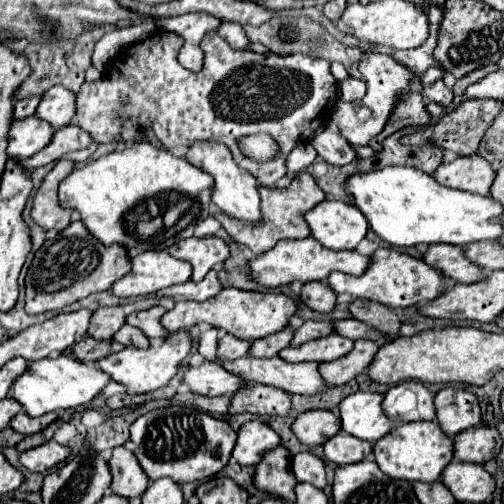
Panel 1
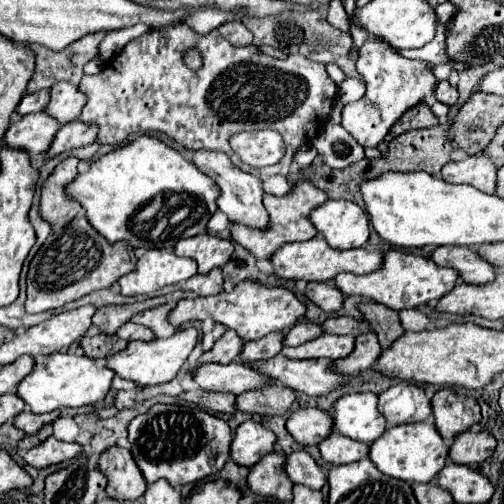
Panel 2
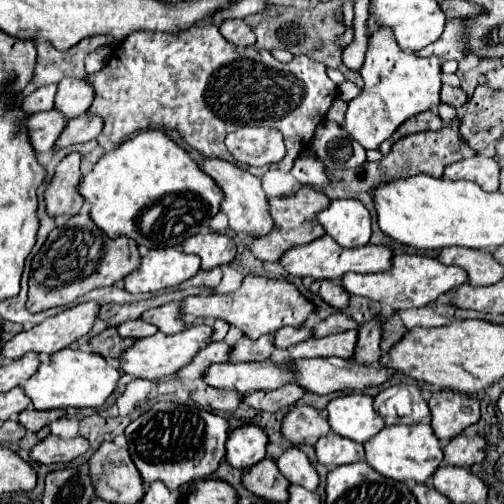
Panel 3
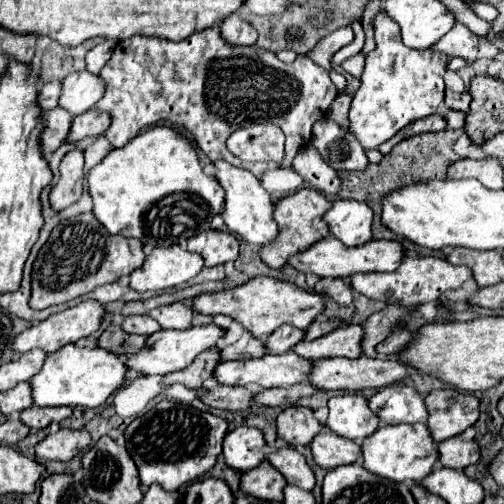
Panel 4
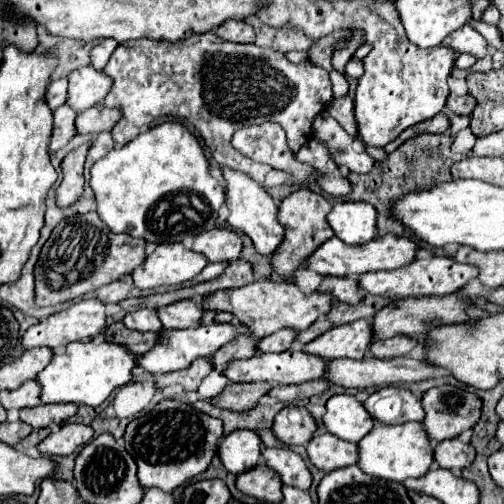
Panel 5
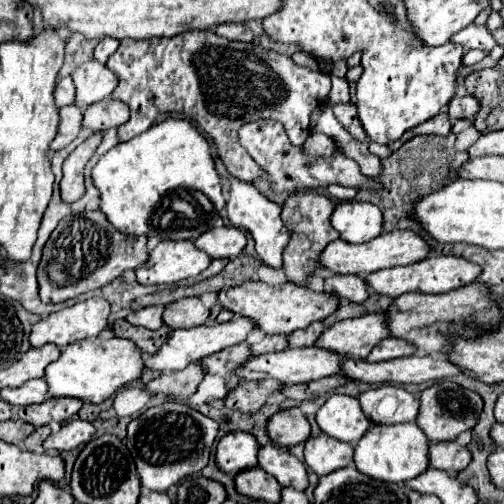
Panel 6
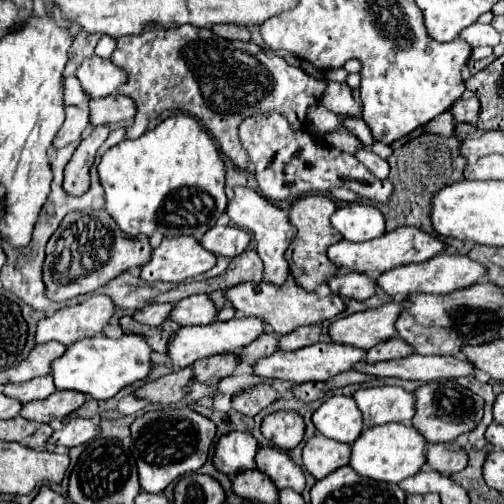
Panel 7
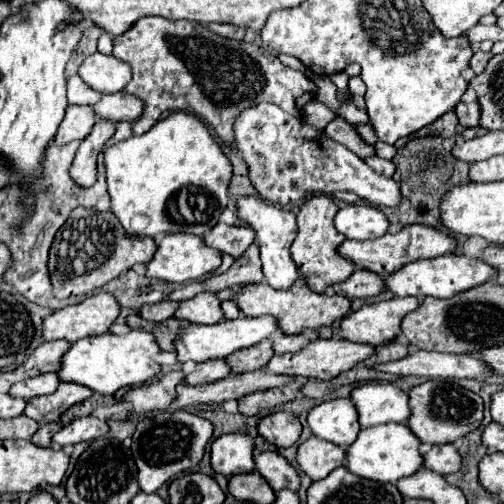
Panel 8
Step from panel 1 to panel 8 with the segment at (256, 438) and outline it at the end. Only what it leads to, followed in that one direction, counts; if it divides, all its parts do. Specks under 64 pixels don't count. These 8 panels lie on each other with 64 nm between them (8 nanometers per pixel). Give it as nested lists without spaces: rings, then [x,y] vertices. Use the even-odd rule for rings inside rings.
[[[224,434],[212,442],[212,468],[224,476],[254,472],[253,452],[250,434]]]

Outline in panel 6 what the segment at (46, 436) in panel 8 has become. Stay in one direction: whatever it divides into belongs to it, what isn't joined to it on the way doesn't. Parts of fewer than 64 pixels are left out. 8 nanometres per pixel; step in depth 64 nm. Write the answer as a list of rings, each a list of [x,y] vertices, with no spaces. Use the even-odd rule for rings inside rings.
[[[42,426],[42,428],[36,428],[26,440],[24,440],[24,446],[26,446],[26,450],[38,450],[40,446],[42,446],[42,442],[44,442],[44,438],[50,434],[50,428],[48,426]]]

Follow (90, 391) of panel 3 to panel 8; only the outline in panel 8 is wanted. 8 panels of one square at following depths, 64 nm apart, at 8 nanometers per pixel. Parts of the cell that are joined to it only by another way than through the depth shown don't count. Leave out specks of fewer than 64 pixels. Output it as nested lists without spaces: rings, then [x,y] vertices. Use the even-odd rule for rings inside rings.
[[[130,330],[124,336],[114,336],[114,334],[88,336],[74,342],[70,350],[62,356],[58,378],[60,382],[74,382],[92,388],[102,396],[112,396],[116,390],[124,386],[134,386],[152,380],[160,372],[160,366],[154,362],[154,356],[158,352],[160,348],[154,336],[142,330]]]

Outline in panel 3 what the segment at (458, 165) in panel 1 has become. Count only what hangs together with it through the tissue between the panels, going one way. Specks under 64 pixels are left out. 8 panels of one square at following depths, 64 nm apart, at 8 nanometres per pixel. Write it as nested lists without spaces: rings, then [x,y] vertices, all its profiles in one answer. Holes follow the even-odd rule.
[[[472,156],[466,160],[458,160],[444,168],[444,178],[446,180],[470,180],[480,184],[482,190],[486,192],[496,192],[500,186],[500,166],[494,158],[486,156]]]

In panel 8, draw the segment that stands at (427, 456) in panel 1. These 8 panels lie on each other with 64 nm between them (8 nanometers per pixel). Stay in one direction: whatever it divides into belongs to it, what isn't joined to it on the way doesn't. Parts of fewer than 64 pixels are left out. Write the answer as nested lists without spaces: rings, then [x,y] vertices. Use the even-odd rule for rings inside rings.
[[[382,424],[372,428],[362,428],[356,442],[348,446],[346,462],[356,476],[364,476],[376,482],[396,484],[400,478],[412,476],[424,462],[420,454],[420,440],[406,424]]]

